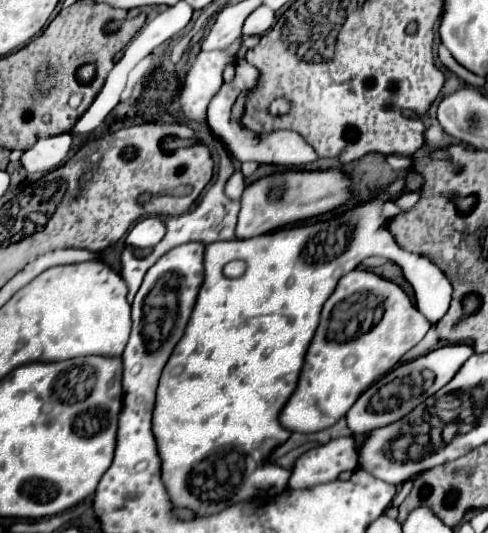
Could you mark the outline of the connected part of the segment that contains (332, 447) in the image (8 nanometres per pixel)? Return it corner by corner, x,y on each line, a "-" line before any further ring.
337,437
325,445
303,453
289,481
289,489
307,489
321,483
335,481
341,471
353,471
359,467
359,453
353,437

